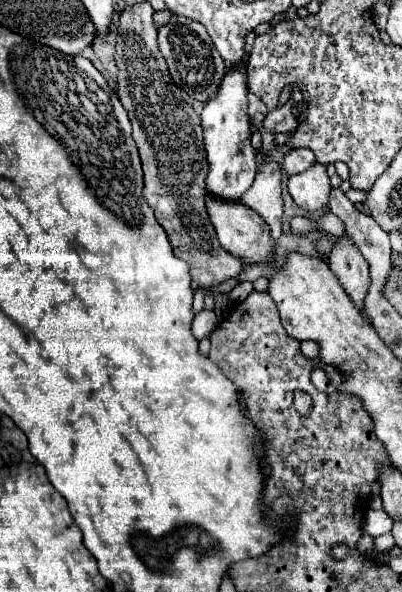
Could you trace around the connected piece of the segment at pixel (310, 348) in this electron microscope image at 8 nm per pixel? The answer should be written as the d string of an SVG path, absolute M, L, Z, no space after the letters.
M302 341L301 342L301 351L307 358L310 358L311 360L314 360L316 363L322 363L322 360L320 360L320 347L316 342L312 341Z

